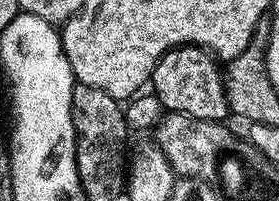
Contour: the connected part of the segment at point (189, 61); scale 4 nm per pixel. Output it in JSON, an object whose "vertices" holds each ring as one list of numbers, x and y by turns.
{"vertices":[[177,46,167,51,159,64,155,64,151,90,166,111,212,122,225,122,230,117,222,67,218,59,201,46]]}

